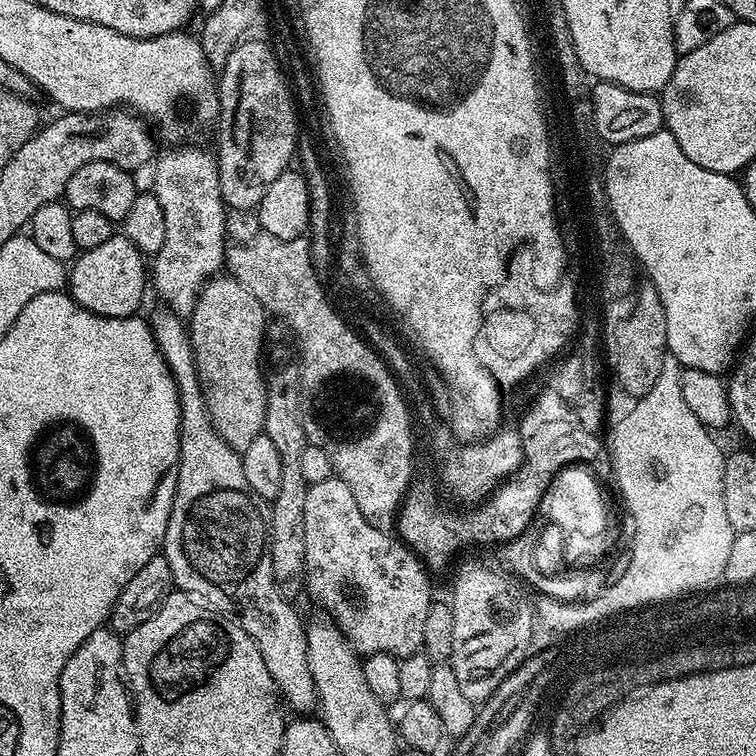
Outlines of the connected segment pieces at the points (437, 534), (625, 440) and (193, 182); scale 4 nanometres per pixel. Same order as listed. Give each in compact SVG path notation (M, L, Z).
M416 452L413 479L401 500L394 525L397 537L411 548L429 573L435 574L453 563L452 556L458 555L460 548L476 544L502 546L524 533L556 475L555 472L521 472L518 469L491 496L468 507L457 505L445 492L435 457L430 452Z
M665 355L662 371L658 373L654 386L650 386L648 393L639 397L633 403L636 405L612 428L612 472L616 475L620 496L632 519L632 557L628 560L628 569L612 585L609 583L596 594L601 596L593 595L583 602L541 599L541 604L538 604L539 619L541 616L545 626L553 633L557 633L559 628L563 628L566 634L575 632L577 628L616 616L622 610L659 606L670 600L696 594L711 589L717 583L715 580L719 581L723 577L726 558L730 558L730 546L737 535L732 531L730 518L726 518L726 505L722 503L725 453L720 452L716 445L712 437L715 435L702 422L698 422L698 418L694 418L690 406L686 406L682 399L681 371L678 358Z
M176 146L155 161L151 191L155 192L162 214L166 214L166 238L162 250L154 253L150 264L150 284L156 287L165 309L188 318L196 299L208 280L225 267L224 239L228 212L218 182L215 155L204 148Z

